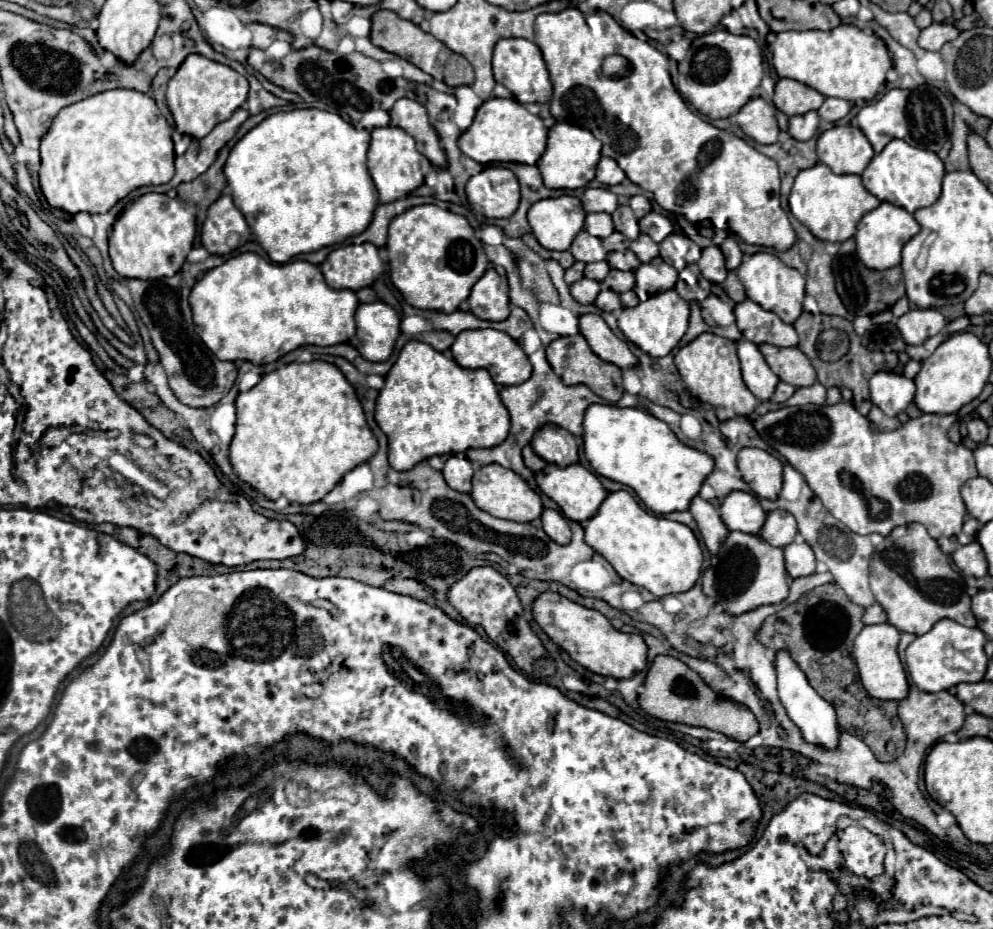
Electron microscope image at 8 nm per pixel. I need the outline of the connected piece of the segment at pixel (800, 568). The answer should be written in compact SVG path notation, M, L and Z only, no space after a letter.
M794 540L784 548L786 556L786 570L790 578L810 576L816 570L816 558L812 548L804 540Z

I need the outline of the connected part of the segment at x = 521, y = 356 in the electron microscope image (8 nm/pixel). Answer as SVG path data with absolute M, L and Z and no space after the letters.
M490 328L488 330L464 330L456 336L454 344L450 346L450 352L462 368L486 368L492 380L500 386L522 384L532 374L532 364L528 356L524 354L522 346L516 340L512 340L506 332L500 332L500 330L490 330Z

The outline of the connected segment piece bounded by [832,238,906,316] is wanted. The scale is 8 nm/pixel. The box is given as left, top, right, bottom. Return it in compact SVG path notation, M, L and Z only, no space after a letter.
M854 238L840 244L840 250L838 250L838 254L834 256L834 262L832 262L832 272L834 272L834 278L836 278L836 292L840 294L846 310L852 316L872 316L872 314L884 312L884 310L892 308L902 296L906 296L900 266L880 270L880 272L870 270L858 260L858 256L852 250L856 250Z

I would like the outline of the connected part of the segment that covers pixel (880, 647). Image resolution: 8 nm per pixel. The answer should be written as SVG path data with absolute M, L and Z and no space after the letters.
M874 624L864 626L864 630L854 640L854 656L860 672L860 680L866 692L878 700L902 700L908 696L908 680L898 658L900 632L892 624Z

